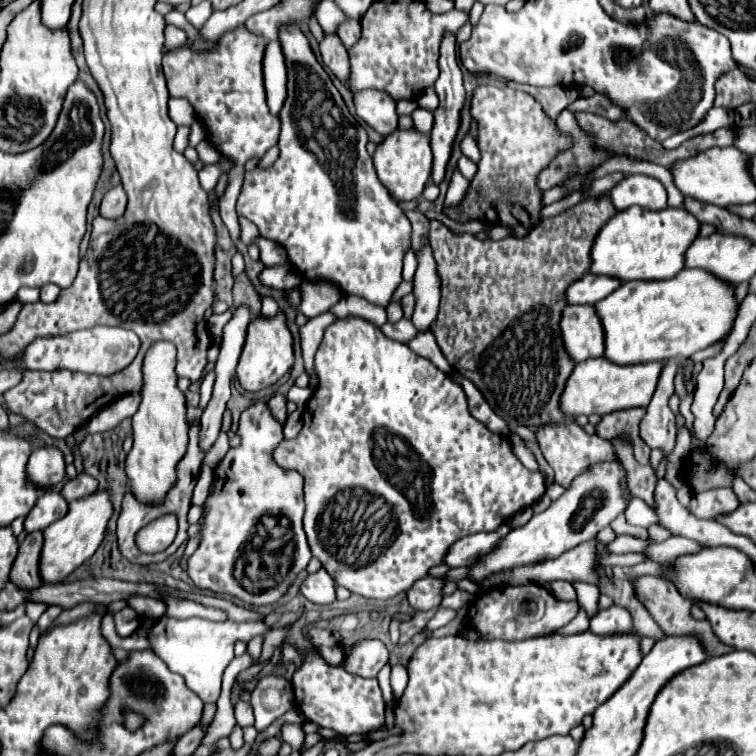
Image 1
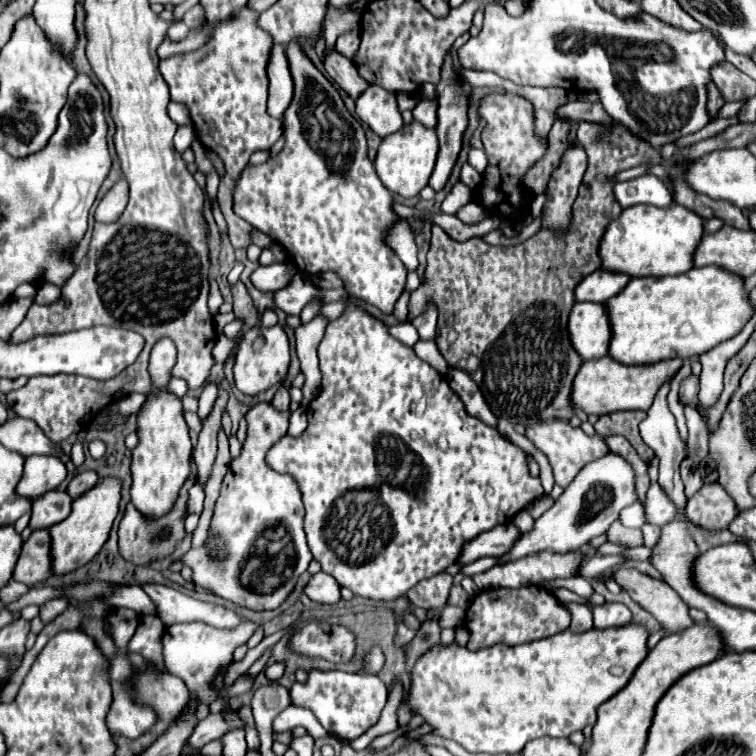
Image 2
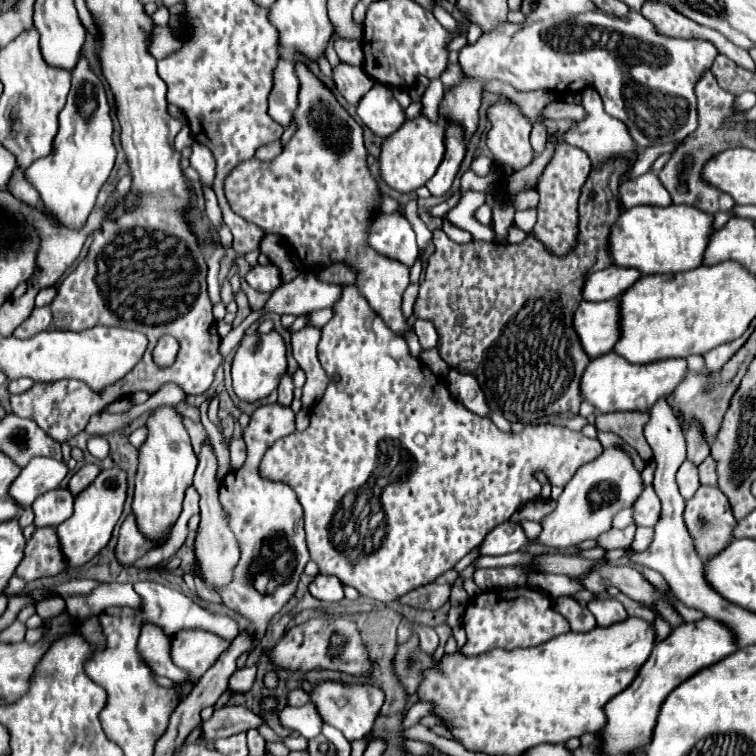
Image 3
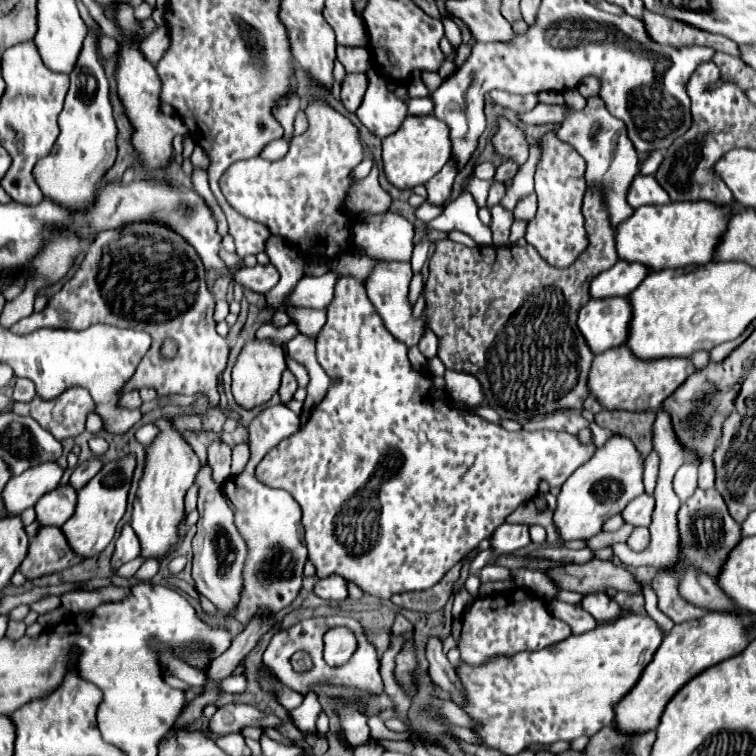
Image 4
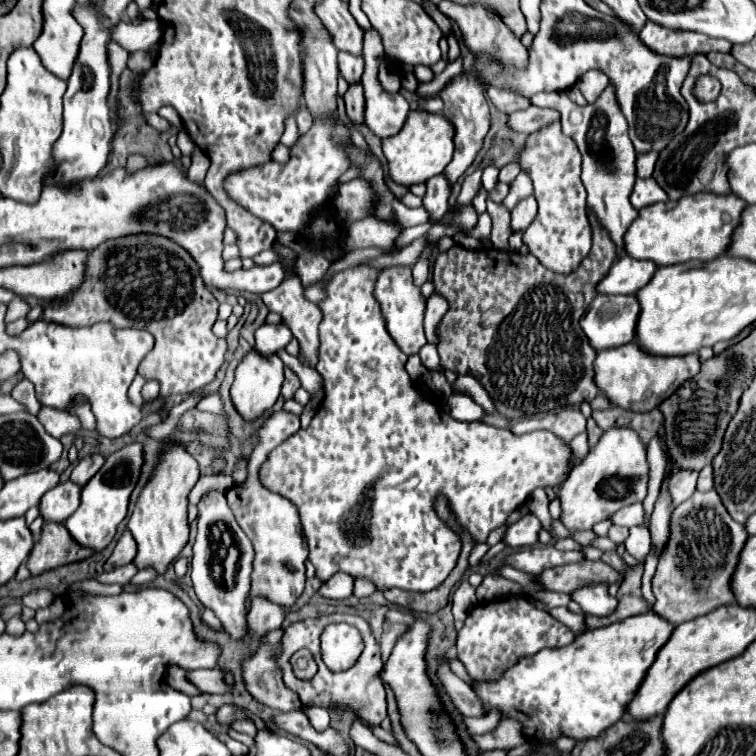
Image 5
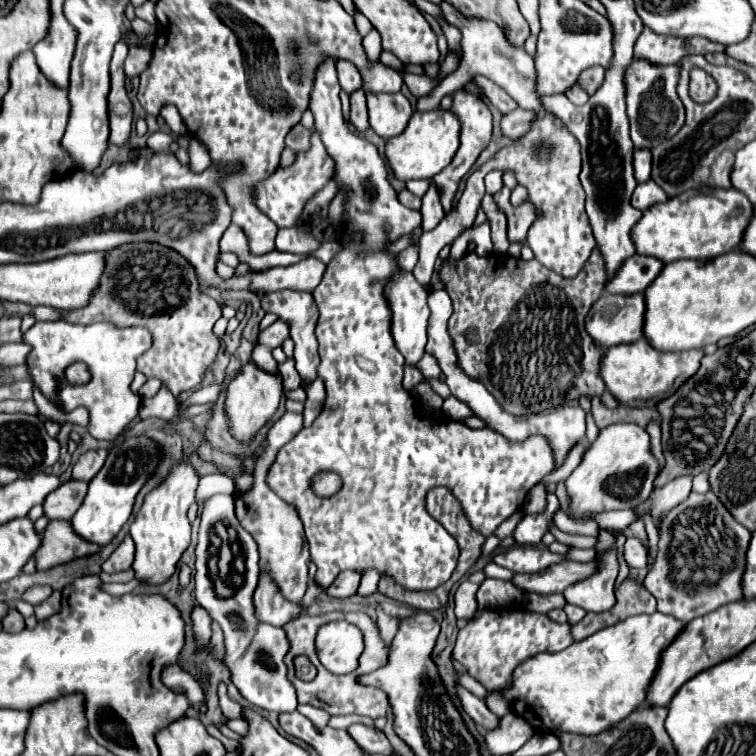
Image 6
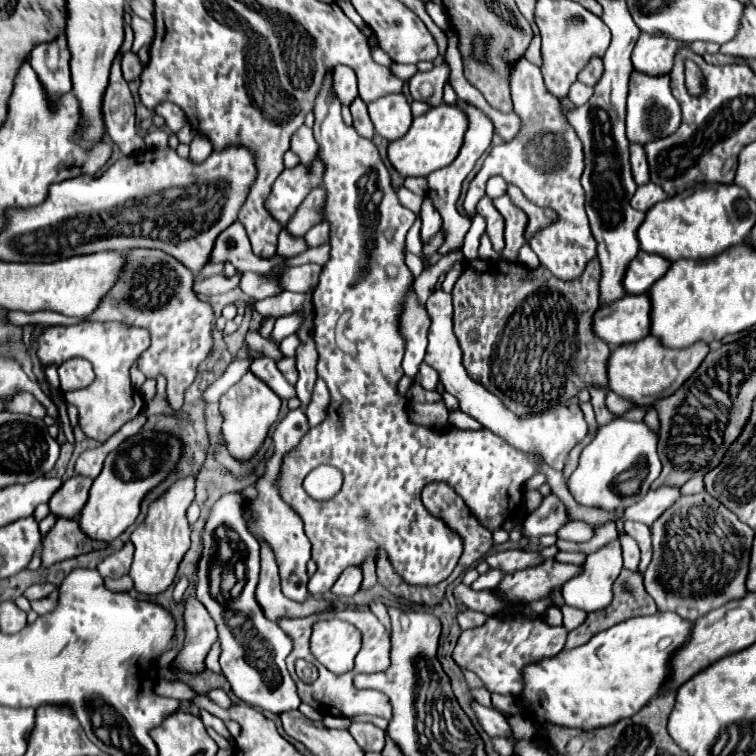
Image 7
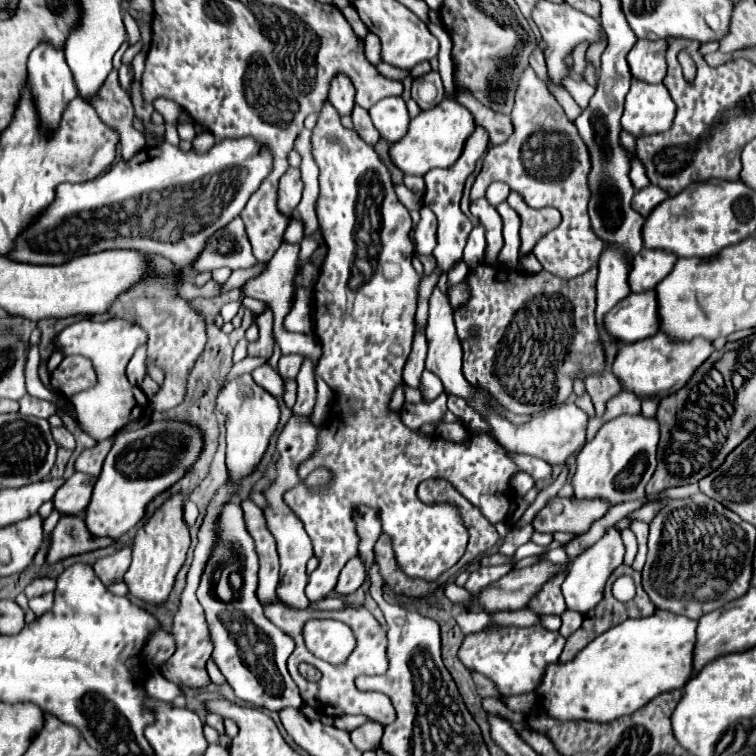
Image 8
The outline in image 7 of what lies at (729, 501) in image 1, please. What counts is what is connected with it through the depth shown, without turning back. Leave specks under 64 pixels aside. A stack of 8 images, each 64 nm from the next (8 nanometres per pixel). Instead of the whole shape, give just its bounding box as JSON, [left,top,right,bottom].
[644,492,754,622]

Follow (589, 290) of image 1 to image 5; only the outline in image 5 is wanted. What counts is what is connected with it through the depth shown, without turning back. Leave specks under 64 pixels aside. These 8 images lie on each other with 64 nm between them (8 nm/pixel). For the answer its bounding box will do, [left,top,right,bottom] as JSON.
[598,256,656,294]

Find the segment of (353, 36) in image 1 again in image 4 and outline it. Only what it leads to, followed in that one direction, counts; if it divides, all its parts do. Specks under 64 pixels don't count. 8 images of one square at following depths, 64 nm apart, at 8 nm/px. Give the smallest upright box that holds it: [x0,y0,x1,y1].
[336,46,368,72]

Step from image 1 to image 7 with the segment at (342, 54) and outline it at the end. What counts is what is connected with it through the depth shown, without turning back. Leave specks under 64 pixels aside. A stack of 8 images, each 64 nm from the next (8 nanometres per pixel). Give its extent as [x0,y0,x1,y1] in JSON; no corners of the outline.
[350,98,374,138]

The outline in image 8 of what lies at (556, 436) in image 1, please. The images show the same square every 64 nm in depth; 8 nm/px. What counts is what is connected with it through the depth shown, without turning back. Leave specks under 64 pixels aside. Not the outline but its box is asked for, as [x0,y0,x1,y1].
[284,100,520,602]

